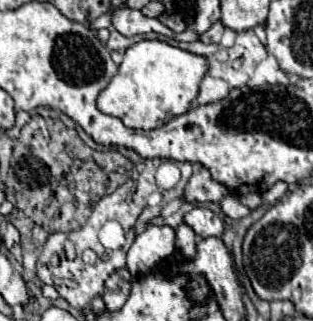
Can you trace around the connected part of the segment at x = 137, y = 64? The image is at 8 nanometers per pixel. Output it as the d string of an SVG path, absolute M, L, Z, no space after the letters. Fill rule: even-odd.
M142 40L124 52L118 72L98 96L98 110L120 118L128 128L160 128L190 108L206 72L208 60L204 60L204 56L180 50L160 40Z

